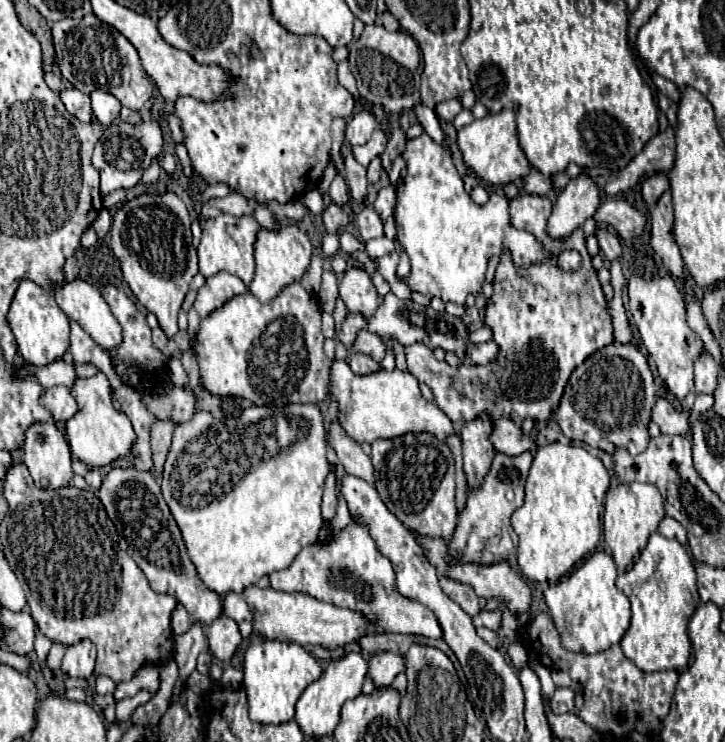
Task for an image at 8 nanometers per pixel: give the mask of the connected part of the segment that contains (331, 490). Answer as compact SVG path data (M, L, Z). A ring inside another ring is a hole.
M330 463L330 471L326 477L326 485L324 485L324 497L322 497L322 517L328 521L334 517L336 513L336 505L338 505L338 491L336 491L336 467Z

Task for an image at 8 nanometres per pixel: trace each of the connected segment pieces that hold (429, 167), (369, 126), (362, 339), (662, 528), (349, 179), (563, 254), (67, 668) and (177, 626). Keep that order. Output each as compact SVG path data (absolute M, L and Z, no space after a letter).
M426 133L406 141L406 149L402 153L406 159L406 177L396 185L396 205L394 205L394 221L396 221L396 239L406 251L412 271L408 277L408 287L426 297L440 297L442 301L466 303L466 297L476 295L484 283L486 263L492 255L502 255L508 251L517 267L528 269L532 265L544 263L548 253L544 245L528 231L516 229L510 223L508 215L508 199L502 193L490 193L490 201L486 205L476 205L470 195L464 191L464 181L452 163L452 155L432 141Z
M360 109L352 115L352 119L348 121L346 127L346 141L350 145L364 145L370 139L370 133L376 129L378 121L376 115L372 111Z
M358 333L358 341L354 343L354 351L358 353L366 353L372 359L380 361L386 355L386 345L382 343L382 339L374 333Z
M668 515L660 521L658 533L662 533L662 535L668 537L668 539L678 539L682 545L688 543L688 539L686 539L686 529L684 529L676 519L672 519L672 517L668 517Z
M346 155L344 159L344 173L346 173L346 183L350 189L350 197L358 203L364 201L368 193L368 179L366 179L366 169L354 161L352 155Z
M564 249L556 255L556 265L566 271L566 273L572 273L572 271L578 271L580 265L582 265L582 259L580 259L580 253L574 251L574 249Z
M82 639L70 647L66 647L66 655L62 659L62 671L68 677L84 677L90 679L94 673L96 649L90 639Z
M178 605L172 613L172 631L174 633L186 633L192 627L192 617L184 609L184 605Z

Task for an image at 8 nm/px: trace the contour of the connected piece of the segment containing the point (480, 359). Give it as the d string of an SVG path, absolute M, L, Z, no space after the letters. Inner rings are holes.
M486 341L486 343L478 343L478 345L468 343L468 347L466 347L468 361L474 365L486 365L486 363L494 361L496 353L498 353L498 345L494 345L494 341Z

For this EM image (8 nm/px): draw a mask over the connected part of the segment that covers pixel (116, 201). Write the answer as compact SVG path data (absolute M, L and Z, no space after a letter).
M116 189L114 193L108 193L102 201L104 201L106 209L114 209L116 205L120 205L124 201L124 197L126 197L126 191L124 189Z

